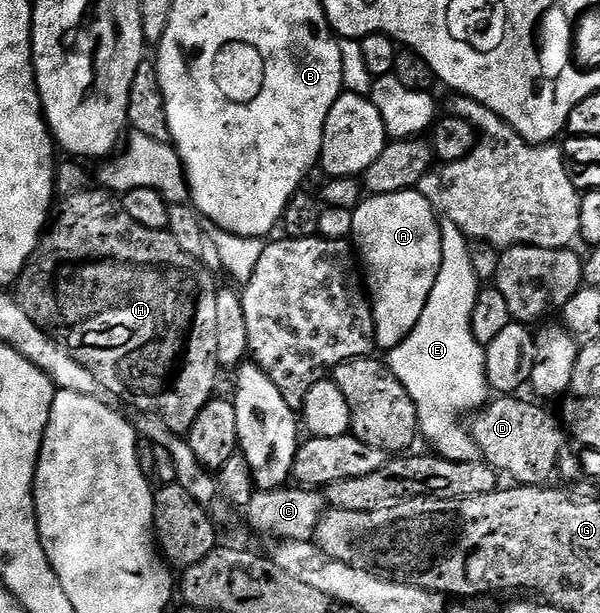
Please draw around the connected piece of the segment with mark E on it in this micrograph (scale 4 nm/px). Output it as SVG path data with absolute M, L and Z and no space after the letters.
M445 213L439 216L439 227L442 264L436 285L432 285L432 297L428 297L416 329L388 352L388 366L418 407L421 438L426 438L441 458L459 463L479 458L479 454L473 434L462 428L458 418L485 407L492 392L486 380L486 352L472 337L472 305L476 305L480 280L472 273L470 243Z

